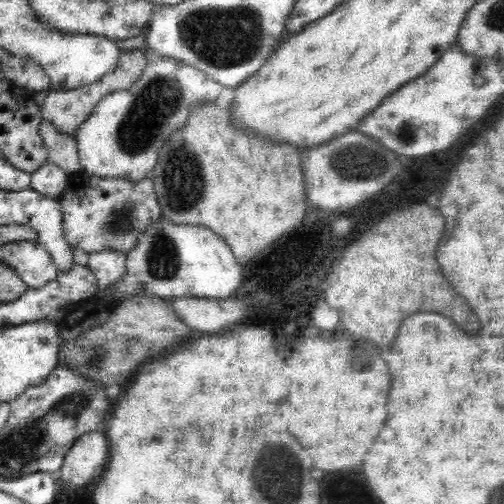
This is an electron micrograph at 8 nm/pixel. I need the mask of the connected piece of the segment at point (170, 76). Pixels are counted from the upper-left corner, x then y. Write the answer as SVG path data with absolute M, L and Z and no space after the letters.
M150 57L142 74L132 86L125 91L112 92L101 98L86 120L82 122L82 126L76 130L74 138L80 159L79 172L89 177L120 178L130 182L144 180L156 166L165 140L175 130L185 125L191 108L206 101L216 101L222 88L223 86L209 74L185 62L170 57Z

